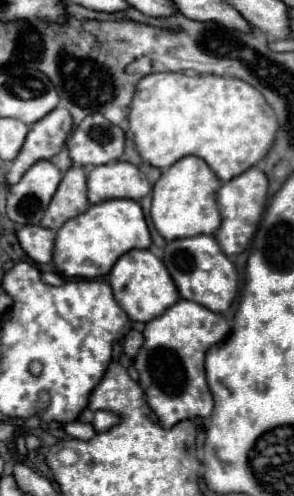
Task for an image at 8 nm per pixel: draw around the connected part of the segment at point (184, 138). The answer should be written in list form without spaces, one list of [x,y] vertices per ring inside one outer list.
[[[151,73],[137,83],[129,105],[129,129],[143,163],[165,169],[183,155],[195,155],[227,183],[269,151],[277,133],[277,119],[263,95],[243,79]]]

